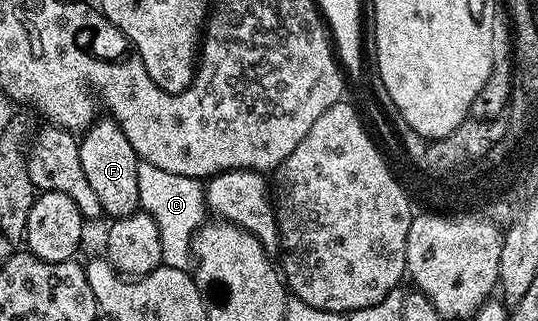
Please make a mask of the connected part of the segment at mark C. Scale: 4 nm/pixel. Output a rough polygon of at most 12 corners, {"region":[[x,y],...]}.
{"region":[[138,165],[140,210],[154,217],[163,266],[188,271],[206,222],[205,184]]}

